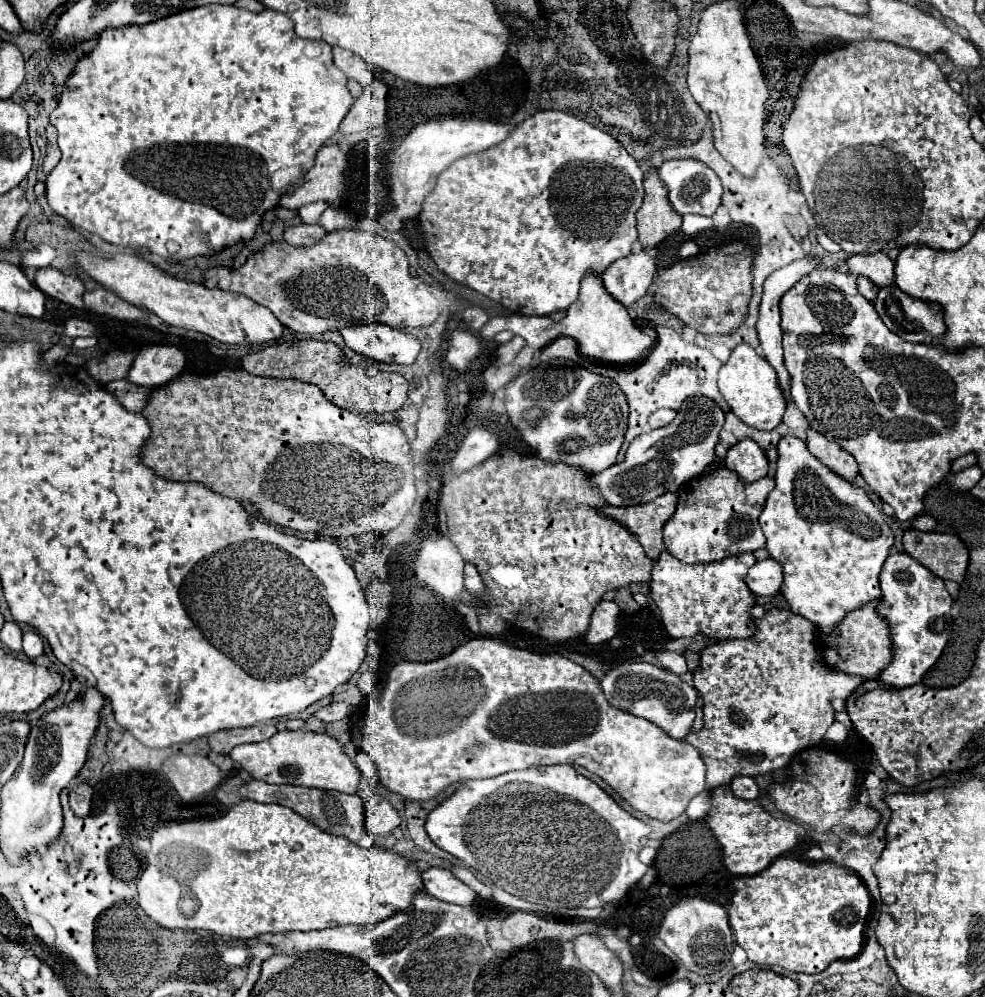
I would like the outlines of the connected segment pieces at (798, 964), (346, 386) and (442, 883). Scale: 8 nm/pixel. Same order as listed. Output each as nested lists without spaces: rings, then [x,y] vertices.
[[[781,855],[757,875],[735,877],[733,889],[735,895],[731,899],[729,925],[737,945],[747,951],[749,961],[761,967],[781,967],[793,973],[813,975],[825,971],[837,959],[853,959],[865,943],[865,921],[871,907],[871,895],[855,871],[833,861],[807,863]]]
[[[307,339],[307,341],[271,345],[261,351],[247,353],[241,359],[241,367],[247,373],[259,375],[259,377],[297,379],[297,381],[317,385],[333,405],[345,411],[361,413],[361,415],[371,415],[371,413],[383,415],[383,413],[397,411],[407,401],[407,391],[409,391],[409,383],[403,375],[379,371],[377,367],[351,365],[345,359],[343,351],[335,343],[329,343],[329,341]]]
[[[429,867],[421,871],[421,879],[423,879],[423,889],[441,901],[465,907],[475,901],[475,891],[467,887],[463,881],[459,881],[449,869]]]

